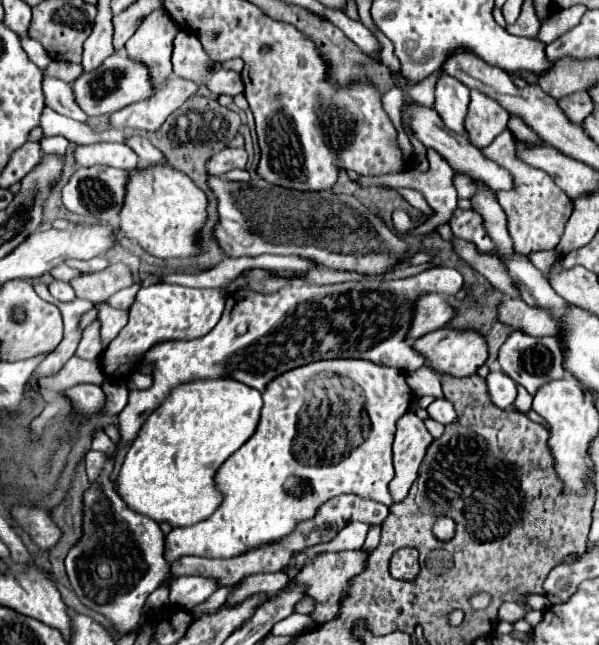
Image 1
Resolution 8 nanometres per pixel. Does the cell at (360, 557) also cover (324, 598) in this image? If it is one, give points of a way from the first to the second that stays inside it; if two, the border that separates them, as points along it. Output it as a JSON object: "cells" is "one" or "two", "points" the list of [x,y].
{"cells":"one","points":[[324,597]]}

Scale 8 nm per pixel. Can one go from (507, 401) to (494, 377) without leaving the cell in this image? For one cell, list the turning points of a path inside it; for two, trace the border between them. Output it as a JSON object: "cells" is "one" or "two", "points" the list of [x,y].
{"cells":"one","points":[[500,400]]}

